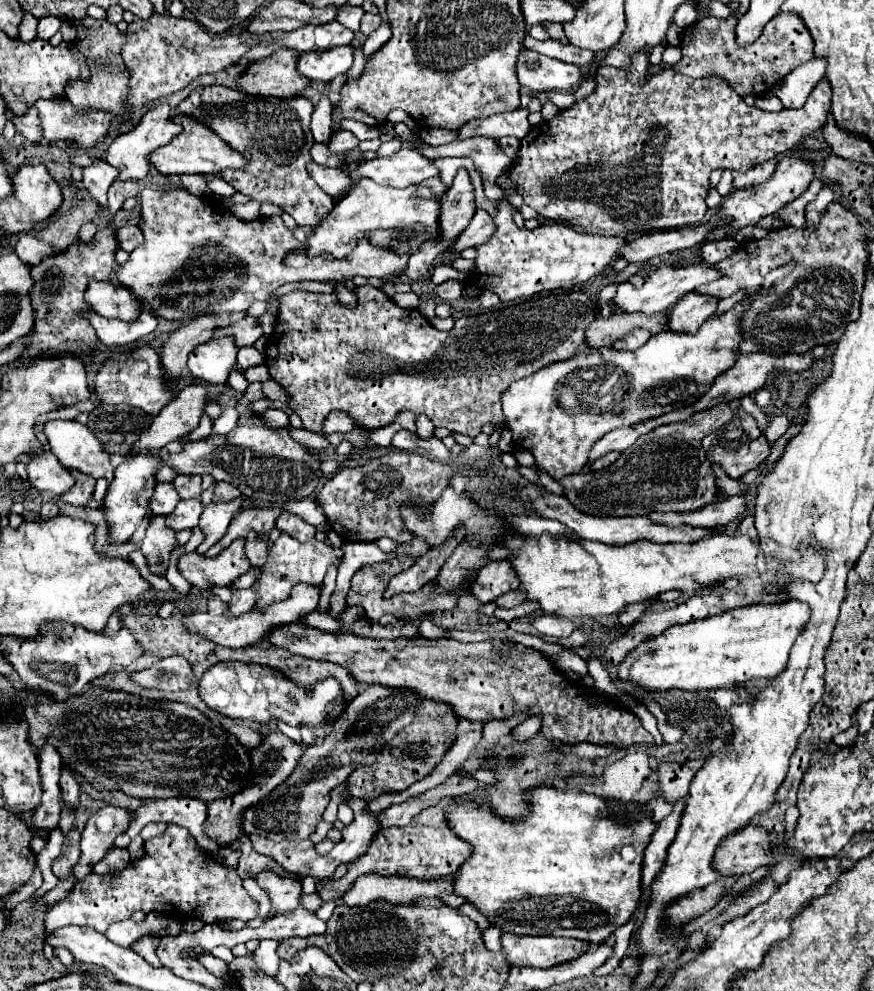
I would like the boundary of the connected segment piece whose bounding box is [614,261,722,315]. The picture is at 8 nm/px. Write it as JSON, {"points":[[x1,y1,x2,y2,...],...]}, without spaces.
{"points":[[698,261,698,263,688,265,688,267,684,267,684,269,660,267,660,269,656,269,654,273,650,273,650,277,646,279,646,283,644,283,642,289,634,289,628,281,626,281,626,283,620,283,614,301,616,301,618,307,622,307,622,309,628,311,628,313,642,311,642,313,652,315,652,313,660,313,660,311,664,311,664,309,674,307,676,301,682,299,686,293,694,291,696,287,700,287,700,285,704,285,704,283,710,283,710,281,718,279,720,275,722,275,720,269,718,269,716,265,712,265,712,263,706,263,706,261]]}

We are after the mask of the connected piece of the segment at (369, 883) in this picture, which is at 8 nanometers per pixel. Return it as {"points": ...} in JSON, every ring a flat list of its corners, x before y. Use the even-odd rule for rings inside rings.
{"points":[[368,873,368,875,360,875,352,883,352,887,344,893,342,901,348,907,366,905,366,903,372,903,372,901,388,901,388,903,394,903,394,905,414,905,418,899,440,897,442,893,452,893,452,889,454,889,454,879,430,879,430,881,424,881,424,879,412,879,412,877,400,877,400,875,386,877,386,875]]}

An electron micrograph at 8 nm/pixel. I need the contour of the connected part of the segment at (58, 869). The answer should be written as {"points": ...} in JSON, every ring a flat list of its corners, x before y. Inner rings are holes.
{"points":[[76,847,71,848,64,857,58,857,54,859,52,863,52,873,58,877,58,879,66,879,70,875,72,869,70,866,73,866,80,857,80,850],[70,855,70,857,68,857]]}

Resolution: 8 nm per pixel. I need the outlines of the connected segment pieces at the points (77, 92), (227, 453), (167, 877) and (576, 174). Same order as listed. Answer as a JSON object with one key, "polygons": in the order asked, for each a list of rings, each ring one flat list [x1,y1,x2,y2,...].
{"polygons":[[[84,17,82,21,76,23,78,35,76,35,76,47,82,51,82,55,86,57,86,63,90,67,90,79,88,83,68,83,68,91,66,97,70,99,70,103,76,107,76,111,106,111,112,113,116,117,122,117,128,113,128,71,124,67,122,61,122,43,124,43,124,35,116,29,116,25,108,23,106,19,92,19,92,17]],[[250,383,242,399,236,401,238,425,226,435,210,435,200,441,182,441,182,453,168,455,166,465,174,467,182,475,210,473,216,481,226,481,238,487,246,497,288,503,310,497,318,489,320,461,318,455,296,443,286,429,268,427,260,415,250,411,250,405,264,397,260,383]],[[170,823,162,835,145,842,145,854,142,859,132,861,124,869,122,875,114,877,114,875,90,873,80,883,76,883,76,887,72,887,72,891,62,901,50,905,48,913,46,913,46,931,50,933,64,925,84,925,84,927,96,929,98,933,106,933,106,929,112,923,128,919,134,911,144,911,144,913,160,911,160,913,174,915,176,909,180,911,182,917,198,917,198,919,204,919,206,923,220,923,226,919,250,921,257,916,259,904,247,894,242,886,241,878,234,869,220,865,218,861,212,859,212,855,204,855,200,851,198,843,194,841,194,837,188,835,188,831,184,831,184,827]],[[636,55,636,59,632,59,632,71,616,71,614,67,600,67,594,75,596,81,596,89,594,93,590,93,584,99,578,99,574,107,560,111,552,121,542,121,540,125,532,127,530,133,522,139,522,147,520,153,516,157,516,161,512,163,510,171,506,175,502,175,498,179,498,183,506,189,508,183,516,183,518,185,518,193,524,197,526,205,530,205,538,215,542,215,544,219,550,221,562,221,562,223,570,223,570,225,578,225,586,231,610,231,610,235,618,235,618,237,626,237,632,233,652,233,652,231,660,231,660,229,676,229,676,227,686,227,686,225,694,225,704,221,706,215,706,195,708,195,708,177,714,169,730,169,730,171,748,171,758,163,764,163,780,153,790,151,792,147,796,147,802,139,806,137,820,137,828,113,830,113,830,97,832,97,832,87,828,83,828,79,822,79,816,89,810,93,808,101,800,107,800,109,782,109,780,113,768,113,762,111,758,107,748,107,742,97,732,91,732,87,718,75,712,77,702,77,702,79,692,79,692,77,684,77,678,73,652,73,648,77,648,83,644,81,646,77,646,59,648,55]]]}

